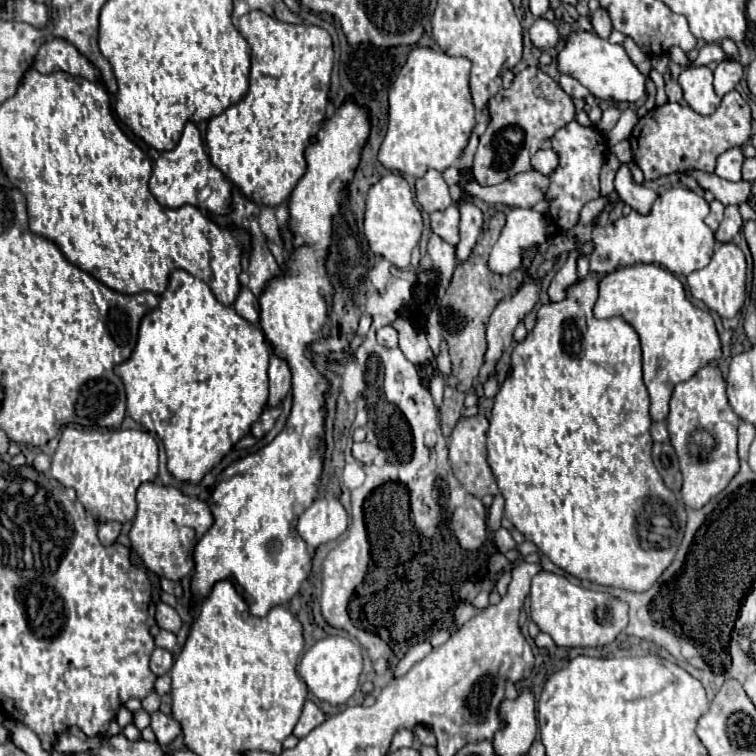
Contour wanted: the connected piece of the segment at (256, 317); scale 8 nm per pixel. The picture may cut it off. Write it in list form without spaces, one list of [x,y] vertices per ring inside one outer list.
[[[243,287],[243,289],[241,289],[239,299],[235,301],[233,309],[235,309],[235,311],[239,311],[239,315],[241,315],[243,319],[247,319],[249,323],[253,323],[253,325],[257,325],[257,327],[259,327],[259,323],[261,323],[261,315],[259,315],[261,307],[259,307],[257,297],[255,297],[247,287]]]

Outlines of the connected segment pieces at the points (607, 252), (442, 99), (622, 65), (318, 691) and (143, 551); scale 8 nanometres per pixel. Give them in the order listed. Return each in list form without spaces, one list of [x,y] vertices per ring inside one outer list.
[[[673,187],[655,199],[647,215],[631,211],[605,227],[595,227],[591,233],[593,253],[589,255],[589,269],[595,275],[637,263],[659,263],[675,275],[689,275],[703,269],[715,247],[713,231],[705,225],[707,215],[709,203],[701,195],[685,187]]]
[[[415,47],[389,87],[389,127],[379,149],[385,169],[423,177],[429,169],[445,171],[461,157],[475,125],[469,93],[471,63],[441,50]]]
[[[573,33],[557,57],[559,71],[579,79],[591,95],[609,103],[637,103],[645,95],[647,77],[633,65],[621,45],[613,45],[595,33]]]
[[[325,637],[317,641],[299,663],[299,677],[307,683],[309,691],[331,705],[345,705],[359,687],[359,675],[363,671],[361,649],[345,637]]]
[[[141,483],[137,489],[137,517],[129,531],[131,549],[143,559],[145,567],[179,581],[193,571],[193,547],[213,525],[213,515],[207,503],[185,497],[175,487],[159,487],[155,483]]]

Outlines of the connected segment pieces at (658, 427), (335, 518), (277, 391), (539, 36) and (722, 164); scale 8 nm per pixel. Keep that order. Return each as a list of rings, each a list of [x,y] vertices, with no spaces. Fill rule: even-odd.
[[[657,421],[651,423],[651,437],[653,437],[653,441],[661,441],[661,443],[667,443],[669,441],[667,427],[665,427],[663,421],[661,423],[657,423]]]
[[[315,499],[297,521],[297,533],[309,547],[337,539],[347,529],[347,513],[339,499]]]
[[[271,349],[269,359],[269,405],[275,407],[285,399],[287,391],[291,387],[291,369],[289,363],[275,355],[275,349]]]
[[[545,17],[537,19],[531,29],[529,29],[529,35],[531,35],[531,41],[535,47],[543,49],[543,51],[549,51],[553,49],[557,43],[559,43],[559,31],[555,27],[555,23],[547,21]]]
[[[739,147],[725,151],[723,155],[719,155],[717,159],[717,167],[715,167],[715,175],[727,179],[727,181],[741,181],[741,165],[743,165],[743,153]]]

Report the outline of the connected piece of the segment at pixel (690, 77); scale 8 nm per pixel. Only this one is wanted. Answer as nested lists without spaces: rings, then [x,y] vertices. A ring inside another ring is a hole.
[[[685,67],[677,81],[683,87],[685,101],[699,115],[711,115],[719,107],[721,99],[713,89],[713,71],[709,67]]]

